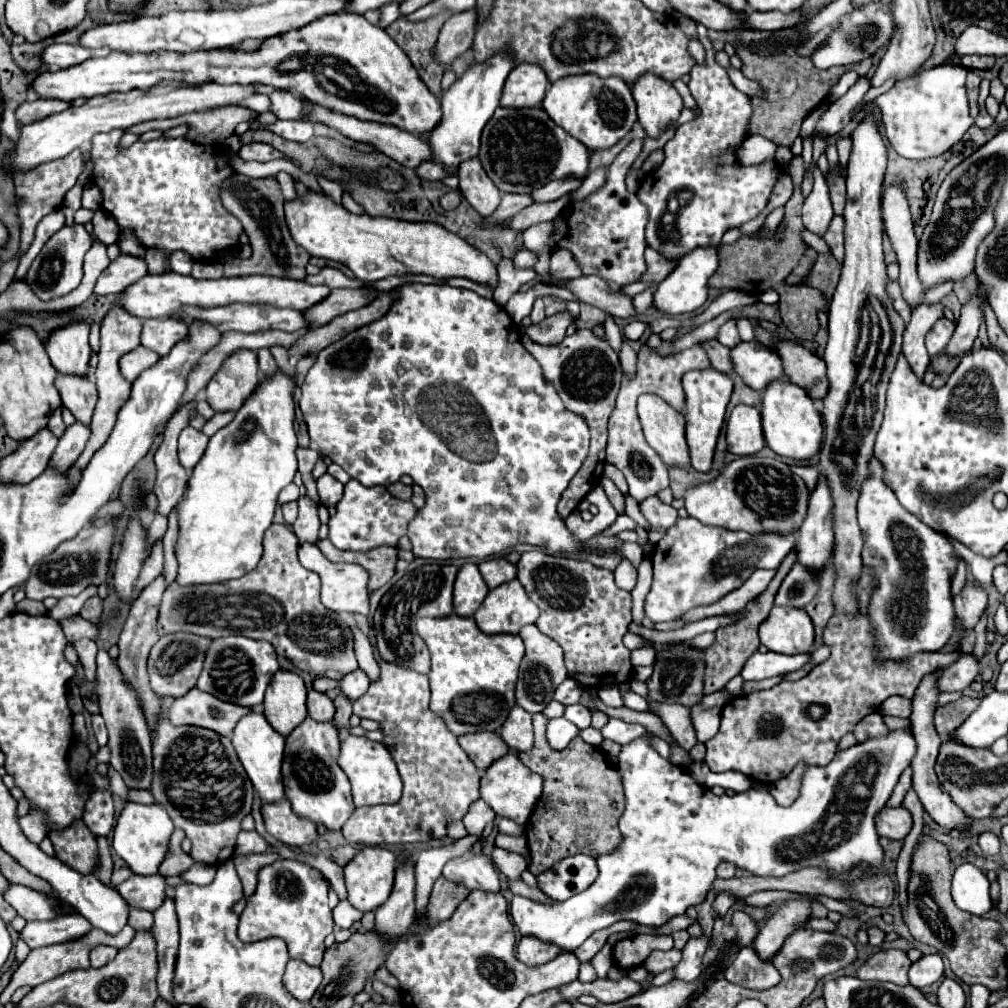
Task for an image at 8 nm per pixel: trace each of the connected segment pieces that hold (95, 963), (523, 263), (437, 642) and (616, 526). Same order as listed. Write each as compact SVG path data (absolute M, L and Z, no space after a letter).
M95 946L91 950L91 966L93 968L101 968L107 962L111 962L115 956L117 956L117 948L111 948L111 946Z
M527 248L519 250L519 252L515 254L515 258L513 258L513 266L515 266L515 268L533 268L535 262L537 262L537 256L535 256L533 252L529 252Z
M451 614L447 618L421 618L417 622L417 632L431 652L431 710L445 720L447 728L455 736L475 734L483 730L497 732L515 706L515 682L521 658L525 654L523 640L513 634L487 636L477 628L473 618L459 618L457 614Z
M621 514L609 528L605 528L603 532L599 532L597 536L615 536L615 534L619 534L621 530L629 530L629 528L635 530L635 526L637 526L637 524L635 524L627 514Z

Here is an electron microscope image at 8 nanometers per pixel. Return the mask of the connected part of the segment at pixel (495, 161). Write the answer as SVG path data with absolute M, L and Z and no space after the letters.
M497 108L483 128L479 160L501 192L529 194L551 180L589 174L589 150L559 128L543 108Z

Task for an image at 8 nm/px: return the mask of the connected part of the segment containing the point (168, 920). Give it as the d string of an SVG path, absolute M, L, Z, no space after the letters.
M165 898L163 904L153 912L155 924L151 928L151 934L157 942L157 960L159 960L159 974L157 974L157 986L159 996L175 1004L171 994L171 980L175 970L175 954L179 944L179 928L177 928L177 916L175 906L171 898Z

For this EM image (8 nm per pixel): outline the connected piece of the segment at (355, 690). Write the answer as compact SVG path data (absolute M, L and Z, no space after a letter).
M357 668L341 680L341 690L343 690L343 694L347 694L349 700L357 700L359 696L363 696L367 692L369 684L371 684L371 680L367 678L367 674L361 668Z

